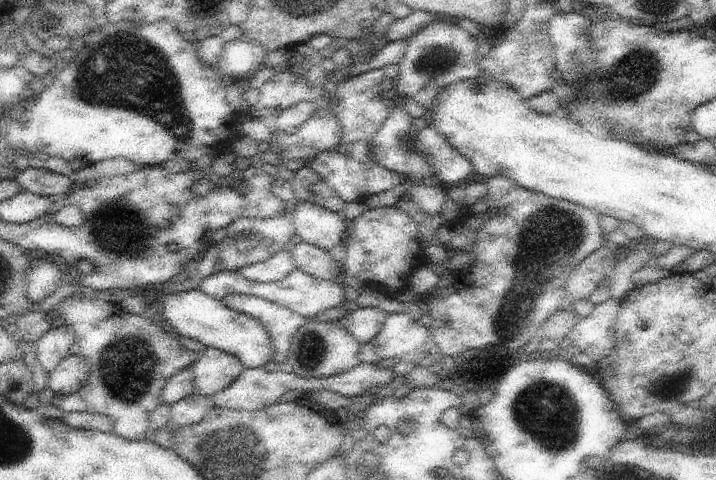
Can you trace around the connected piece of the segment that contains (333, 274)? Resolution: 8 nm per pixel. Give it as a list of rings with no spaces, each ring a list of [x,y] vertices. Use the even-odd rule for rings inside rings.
[[[300,241],[291,251],[296,266],[310,276],[322,280],[334,280],[342,274],[341,264],[330,254],[319,246]]]

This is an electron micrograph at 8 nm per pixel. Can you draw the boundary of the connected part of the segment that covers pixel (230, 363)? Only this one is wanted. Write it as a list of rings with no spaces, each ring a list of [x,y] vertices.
[[[205,347],[192,364],[197,390],[211,397],[228,388],[244,369],[236,356],[214,347]]]

